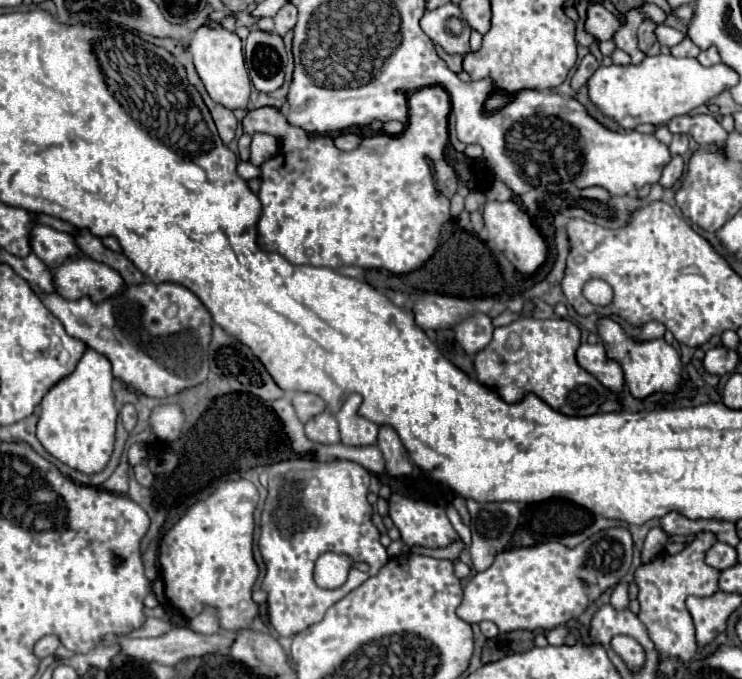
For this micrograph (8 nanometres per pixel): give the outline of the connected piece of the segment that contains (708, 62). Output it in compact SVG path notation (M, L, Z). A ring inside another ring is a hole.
M710 46L708 50L702 50L702 52L698 54L698 60L700 60L700 64L704 64L704 66L714 66L714 64L720 62L720 54L718 54L718 50L716 50L714 46Z

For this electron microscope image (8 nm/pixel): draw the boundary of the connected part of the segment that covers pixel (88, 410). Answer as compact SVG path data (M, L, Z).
M88 348L80 358L76 370L52 386L40 402L40 420L36 436L40 444L60 462L84 474L96 474L106 468L114 450L116 434L116 406L112 392L112 366L96 350Z

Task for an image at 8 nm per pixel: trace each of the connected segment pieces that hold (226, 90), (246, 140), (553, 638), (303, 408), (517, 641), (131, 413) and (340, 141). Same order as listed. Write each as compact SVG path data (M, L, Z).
M212 20L204 22L190 40L190 54L192 54L198 76L204 82L204 86L214 102L218 102L230 110L246 108L250 90L252 90L252 82L248 76L248 70L244 66L242 40L234 32L222 28L218 22L212 22Z
M243 134L238 139L238 156L240 161L249 160L251 140L252 140L252 137L248 134Z
M566 624L560 626L560 628L552 628L552 630L546 632L546 638L548 638L548 642L550 642L552 646L560 646L560 644L564 644L568 636L570 636L570 628L568 628Z
M296 392L296 394L292 394L290 402L292 402L292 406L294 406L296 414L298 414L298 420L302 424L308 422L312 416L324 412L324 408L326 408L326 404L324 404L324 400L320 400L320 396L308 394L308 392Z
M514 630L514 632L504 632L492 640L486 642L482 650L482 662L496 662L504 656L516 654L516 652L526 652L534 646L534 634L528 630Z
M124 404L122 410L120 410L120 418L122 418L124 428L126 428L128 432L132 432L134 426L136 426L136 410L134 410L134 406L132 406L132 404Z
M348 132L348 134L342 134L342 136L336 136L334 142L340 150L354 150L362 144L362 136L360 134L354 134L354 132Z

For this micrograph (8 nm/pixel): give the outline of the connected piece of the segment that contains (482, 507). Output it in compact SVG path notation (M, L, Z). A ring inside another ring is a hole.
M468 500L468 510L472 516L470 554L474 568L480 572L490 568L502 546L512 542L512 534L518 528L522 510L516 502L480 504L474 500Z

